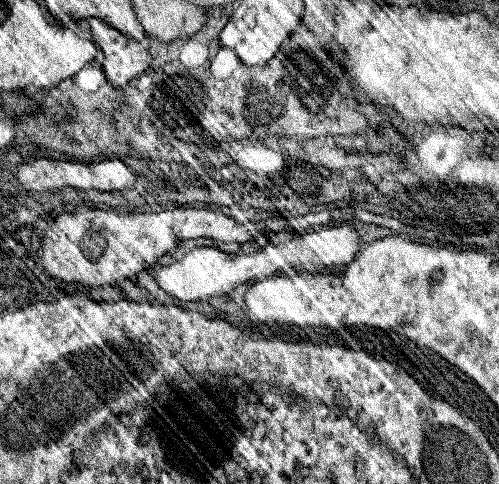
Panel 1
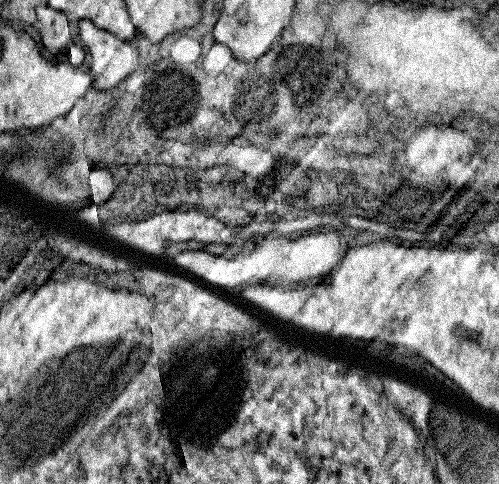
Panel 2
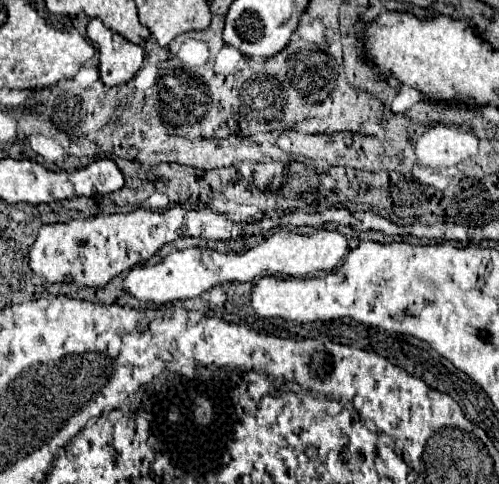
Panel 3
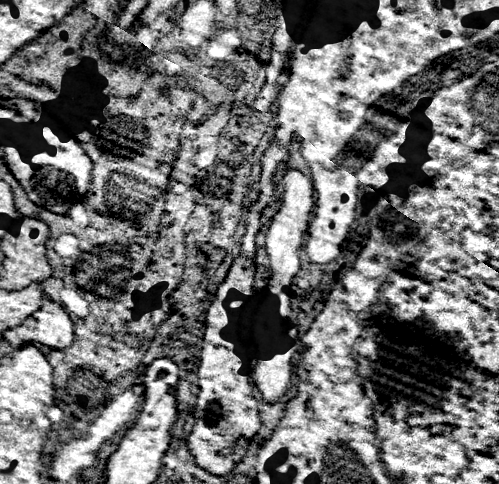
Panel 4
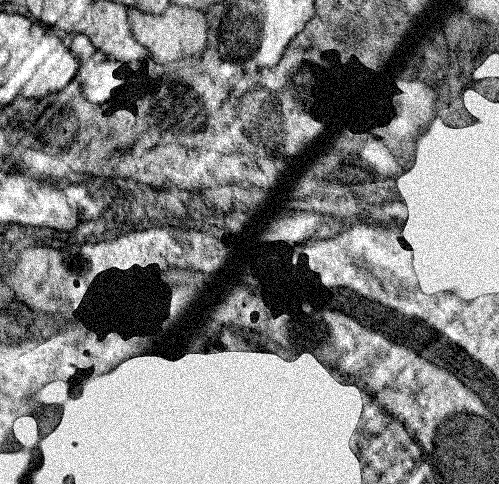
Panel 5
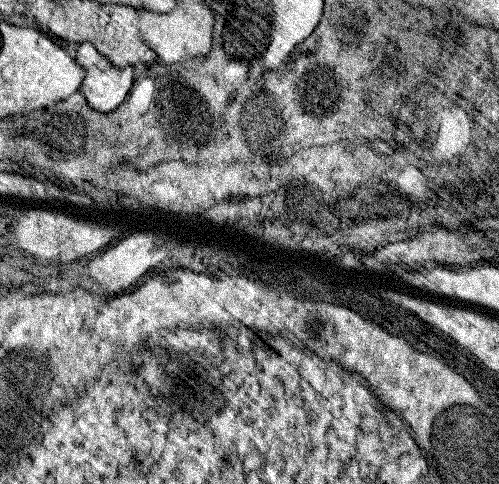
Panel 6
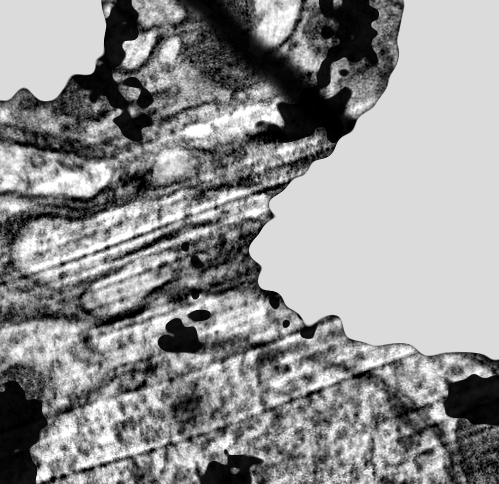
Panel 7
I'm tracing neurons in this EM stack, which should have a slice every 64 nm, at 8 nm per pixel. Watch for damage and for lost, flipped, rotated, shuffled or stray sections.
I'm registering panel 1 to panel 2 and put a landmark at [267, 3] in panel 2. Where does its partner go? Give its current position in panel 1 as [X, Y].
[275, 8]

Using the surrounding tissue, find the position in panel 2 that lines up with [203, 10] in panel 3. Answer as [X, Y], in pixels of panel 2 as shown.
[195, 5]

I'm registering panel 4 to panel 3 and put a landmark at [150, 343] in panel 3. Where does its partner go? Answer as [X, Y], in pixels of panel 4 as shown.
[331, 376]

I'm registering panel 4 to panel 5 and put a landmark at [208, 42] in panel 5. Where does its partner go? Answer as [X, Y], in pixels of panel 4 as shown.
[46, 219]

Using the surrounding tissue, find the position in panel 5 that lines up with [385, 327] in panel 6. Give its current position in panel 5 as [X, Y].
[387, 333]

